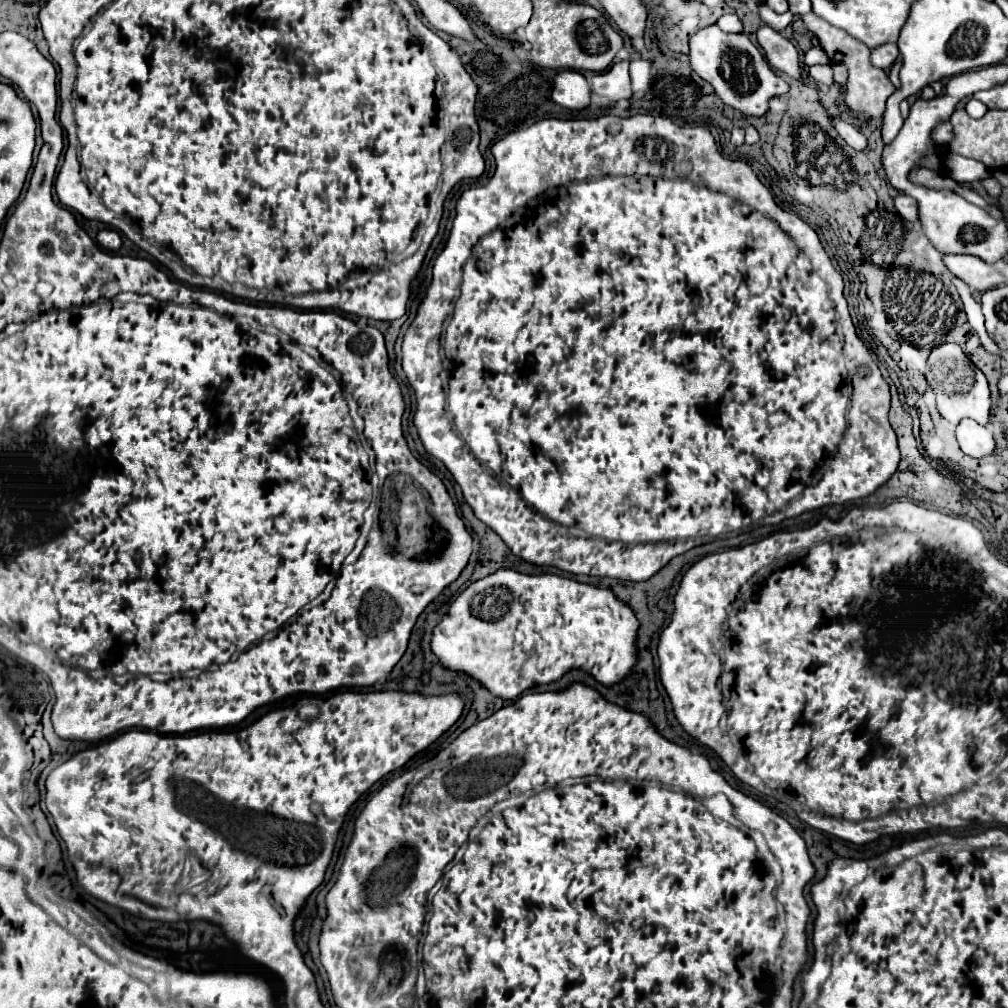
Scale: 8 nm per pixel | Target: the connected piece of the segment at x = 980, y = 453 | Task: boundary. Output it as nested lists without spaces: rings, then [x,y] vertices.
[[[968,418],[956,426],[956,438],[960,450],[970,458],[986,458],[992,456],[996,450],[996,442],[990,430]]]

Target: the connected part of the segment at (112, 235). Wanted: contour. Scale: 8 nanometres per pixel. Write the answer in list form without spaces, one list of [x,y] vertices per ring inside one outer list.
[[[108,228],[102,230],[102,232],[98,232],[96,240],[98,240],[98,244],[100,244],[104,250],[110,250],[110,252],[116,252],[116,250],[122,246],[120,234],[118,234],[116,230],[108,230]]]

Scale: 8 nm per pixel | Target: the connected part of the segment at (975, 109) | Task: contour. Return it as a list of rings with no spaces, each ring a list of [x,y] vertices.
[[[970,98],[968,100],[968,104],[966,104],[966,112],[972,116],[972,118],[982,118],[984,114],[986,114],[986,106],[980,102],[980,100],[976,100],[976,98]]]

